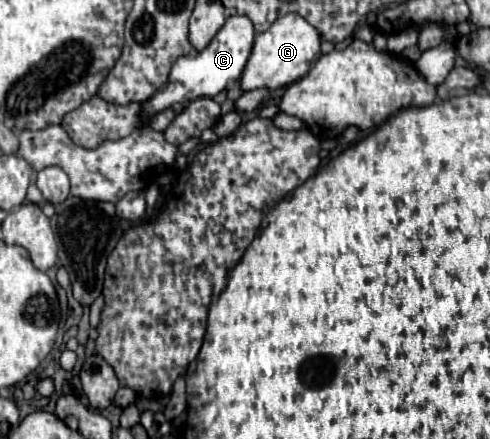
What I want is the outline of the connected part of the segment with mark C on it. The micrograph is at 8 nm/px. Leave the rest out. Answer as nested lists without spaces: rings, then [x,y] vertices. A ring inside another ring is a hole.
[[[230,16],[226,20],[226,24],[218,30],[218,34],[212,38],[212,42],[204,50],[200,50],[196,54],[182,56],[180,60],[176,60],[172,64],[166,86],[162,86],[144,104],[144,122],[150,120],[152,114],[156,114],[156,112],[160,112],[164,108],[170,108],[172,104],[186,104],[186,102],[190,102],[194,98],[200,98],[200,96],[214,98],[216,94],[220,94],[228,86],[228,82],[240,80],[240,76],[242,76],[242,72],[246,68],[246,62],[248,62],[248,58],[252,54],[254,36],[256,36],[254,26],[246,16]]]

